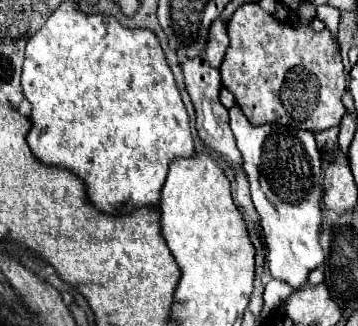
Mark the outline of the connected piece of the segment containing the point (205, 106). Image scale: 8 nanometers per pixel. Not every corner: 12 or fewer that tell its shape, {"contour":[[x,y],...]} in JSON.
{"contour":[[205,59],[183,63],[199,139],[235,173],[243,157],[219,101],[221,75]]}

